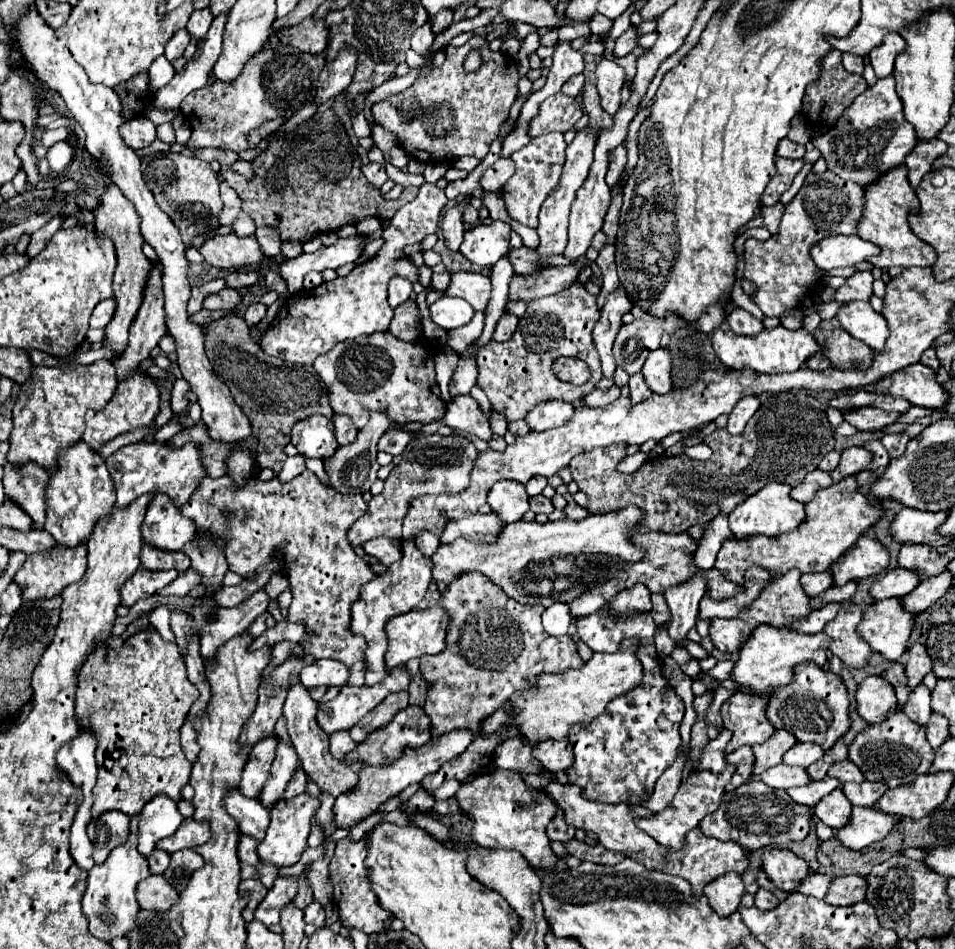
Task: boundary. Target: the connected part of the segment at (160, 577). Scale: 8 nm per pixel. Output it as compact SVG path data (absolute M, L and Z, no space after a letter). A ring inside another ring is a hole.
M139 567L135 571L135 575L123 583L121 603L131 607L137 599L149 597L149 595L161 591L163 587L167 587L175 577L177 577L177 571L173 571L173 569L169 569L169 571L145 571L143 567Z

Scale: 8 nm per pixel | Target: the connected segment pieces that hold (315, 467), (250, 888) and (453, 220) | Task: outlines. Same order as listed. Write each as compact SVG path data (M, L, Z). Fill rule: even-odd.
M305 457L305 465L306 468L313 472L324 485L331 486L329 477L324 470L323 460Z
M249 879L249 881L241 881L241 891L243 891L245 895L249 895L249 903L247 903L247 907L243 909L243 919L253 921L253 913L255 913L257 905L263 901L263 897L267 895L267 889L265 889L265 885L263 885L261 881Z
M469 197L465 199L463 205L455 205L451 207L443 221L441 221L441 233L443 233L443 239L445 239L445 245L447 249L451 249L453 253L459 251L459 245L461 245L461 239L463 239L463 209L465 205L469 203Z

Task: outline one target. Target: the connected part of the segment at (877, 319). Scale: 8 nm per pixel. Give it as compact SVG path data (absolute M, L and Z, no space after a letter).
M847 301L837 311L837 321L855 339L869 345L873 351L881 351L889 337L885 319L865 301Z

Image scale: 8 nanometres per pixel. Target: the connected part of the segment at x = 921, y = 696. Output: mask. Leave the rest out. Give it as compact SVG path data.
M925 685L915 687L915 689L911 691L907 703L903 705L903 713L905 713L911 721L915 721L915 723L919 723L919 725L925 725L925 723L929 721L931 713L933 713L933 711L931 711L931 691L929 691Z

